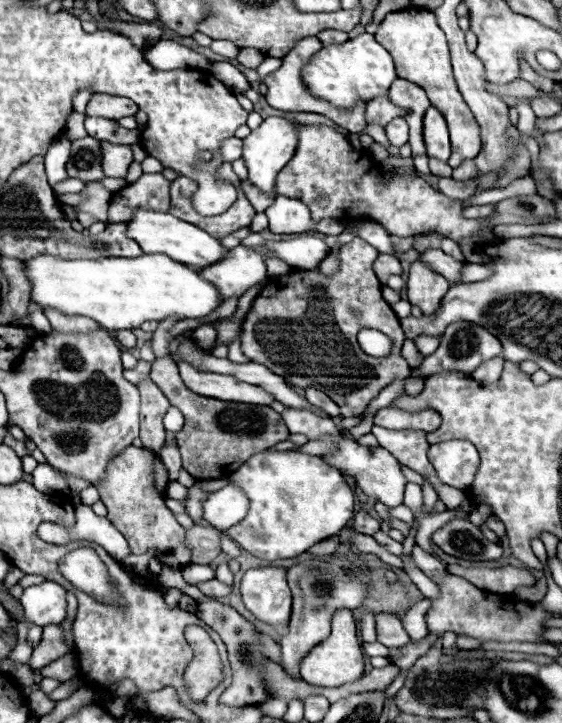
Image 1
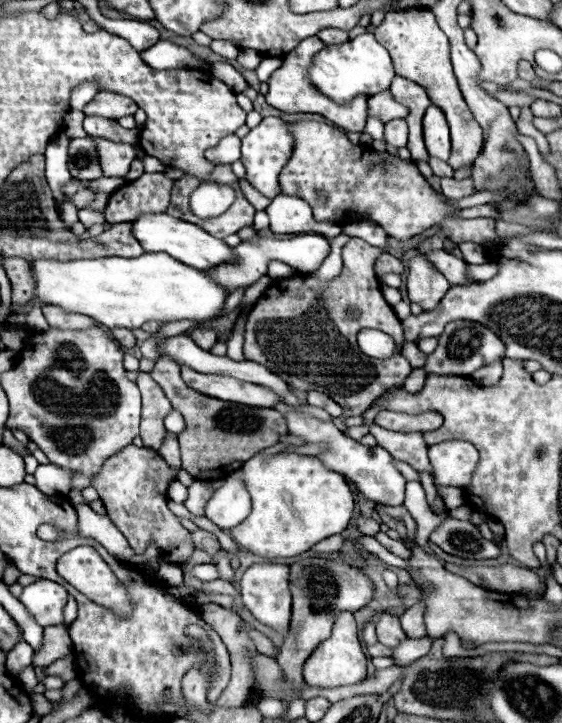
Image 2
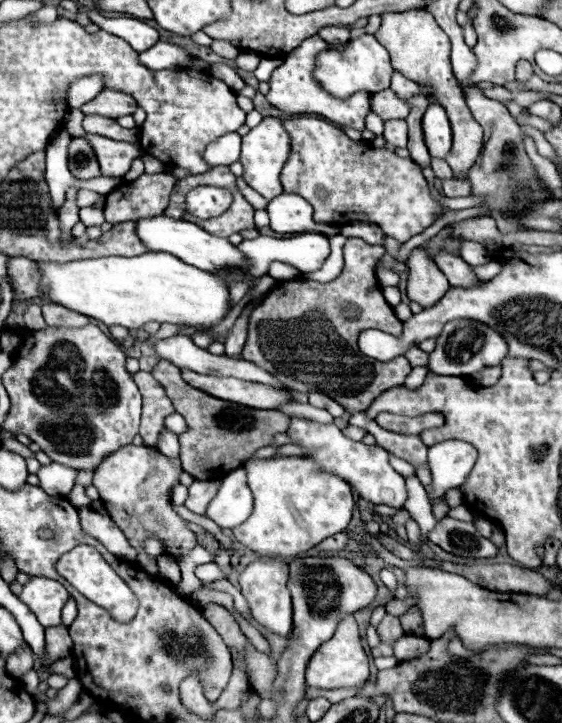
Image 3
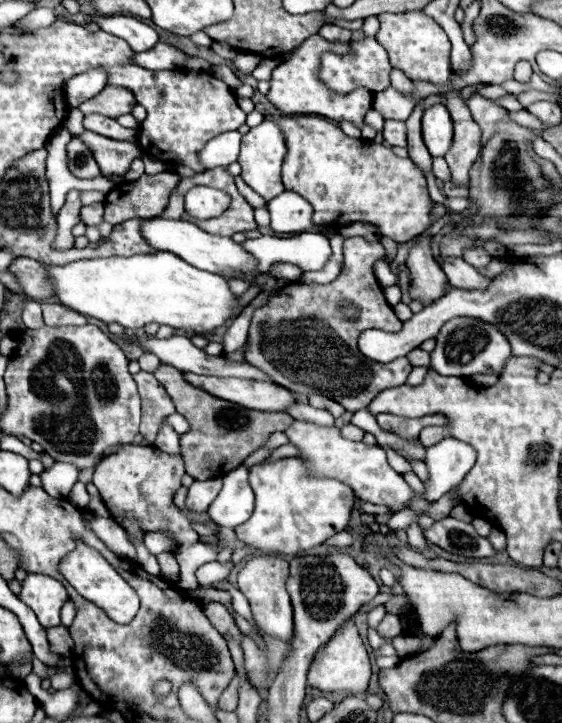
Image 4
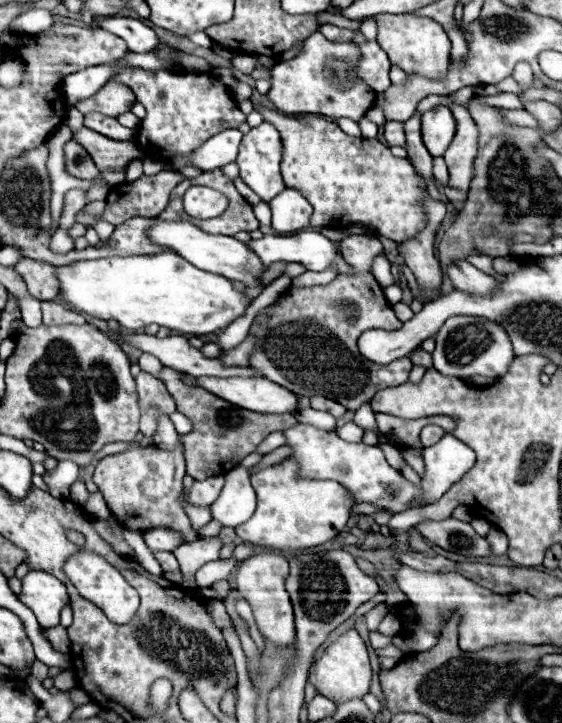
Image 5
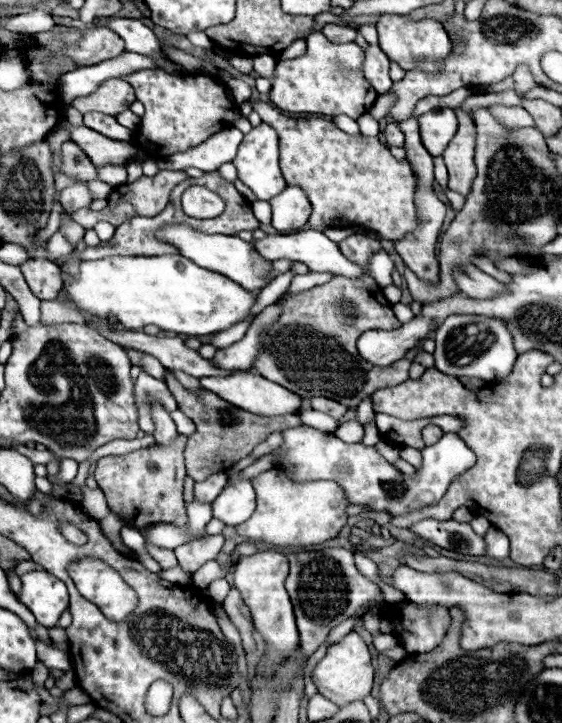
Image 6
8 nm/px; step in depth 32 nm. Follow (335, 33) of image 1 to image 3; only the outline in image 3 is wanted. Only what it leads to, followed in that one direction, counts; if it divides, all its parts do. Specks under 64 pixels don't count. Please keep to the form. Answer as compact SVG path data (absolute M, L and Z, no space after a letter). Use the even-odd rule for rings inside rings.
M324 26L324 30L320 30L318 36L322 40L326 40L328 44L346 44L346 42L350 42L350 30L338 28L338 26Z

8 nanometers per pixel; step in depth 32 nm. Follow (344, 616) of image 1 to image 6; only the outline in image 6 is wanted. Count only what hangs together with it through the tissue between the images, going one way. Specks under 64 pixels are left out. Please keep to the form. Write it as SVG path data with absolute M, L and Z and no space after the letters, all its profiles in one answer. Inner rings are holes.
M350 632L338 644L330 646L326 656L316 664L312 672L312 682L316 684L318 692L330 698L332 702L336 702L338 706L364 700L372 690L372 678L374 678L374 668L372 668L370 650L356 632Z

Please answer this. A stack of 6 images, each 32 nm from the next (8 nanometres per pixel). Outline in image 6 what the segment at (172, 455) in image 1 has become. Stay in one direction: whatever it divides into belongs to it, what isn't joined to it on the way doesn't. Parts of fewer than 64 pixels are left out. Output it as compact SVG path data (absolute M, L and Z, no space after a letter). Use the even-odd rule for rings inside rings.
M150 402L150 410L152 410L152 420L154 420L154 438L158 444L168 444L178 432L176 432L176 424L172 422L170 414L166 410L162 410L162 406L158 402Z

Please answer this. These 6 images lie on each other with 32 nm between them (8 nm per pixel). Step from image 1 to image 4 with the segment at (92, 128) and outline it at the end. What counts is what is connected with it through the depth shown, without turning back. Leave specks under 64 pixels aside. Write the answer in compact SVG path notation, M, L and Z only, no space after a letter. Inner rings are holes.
M100 114L84 116L84 128L96 134L102 134L106 138L112 138L112 140L128 140L128 142L136 142L136 134L138 134L138 130L124 128L114 118L100 116Z

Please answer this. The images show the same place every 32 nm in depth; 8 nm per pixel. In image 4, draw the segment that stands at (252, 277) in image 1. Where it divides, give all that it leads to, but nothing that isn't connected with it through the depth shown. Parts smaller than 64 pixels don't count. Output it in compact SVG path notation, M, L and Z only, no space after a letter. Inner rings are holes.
M302 232L290 238L260 236L246 240L242 246L256 256L258 272L268 272L274 262L290 262L300 266L304 272L322 270L332 256L330 240L322 232Z

